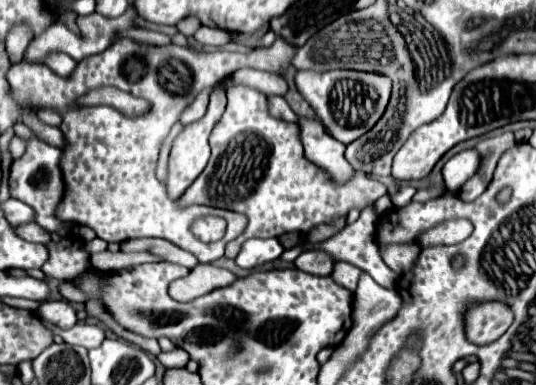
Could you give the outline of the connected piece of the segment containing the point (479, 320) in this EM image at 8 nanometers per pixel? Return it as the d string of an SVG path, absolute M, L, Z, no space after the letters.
M502 302L476 304L466 314L466 337L474 344L484 345L496 340L512 324L512 312Z

